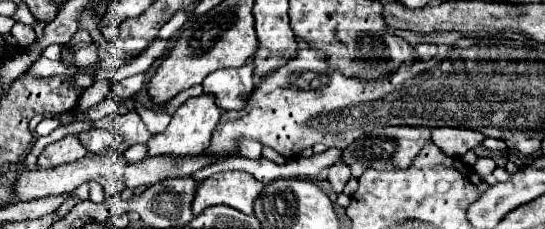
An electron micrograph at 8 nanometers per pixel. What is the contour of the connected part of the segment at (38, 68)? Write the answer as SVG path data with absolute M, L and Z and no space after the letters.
M39 56L39 60L29 68L29 72L33 76L43 76L43 78L45 76L55 76L55 74L67 74L67 76L75 76L77 74L75 68L67 68L61 62L53 62L53 60L45 58L45 56Z

